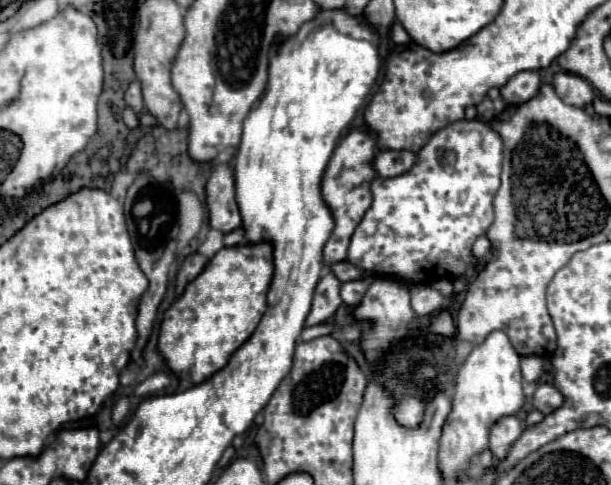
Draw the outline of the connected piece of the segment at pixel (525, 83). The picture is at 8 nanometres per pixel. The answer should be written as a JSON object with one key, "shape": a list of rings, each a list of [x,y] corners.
{"shape":[[[525,70],[515,74],[515,78],[511,78],[503,88],[501,88],[501,96],[505,100],[505,104],[523,104],[527,100],[531,100],[537,90],[541,86],[541,78],[539,72],[535,70]]]}

